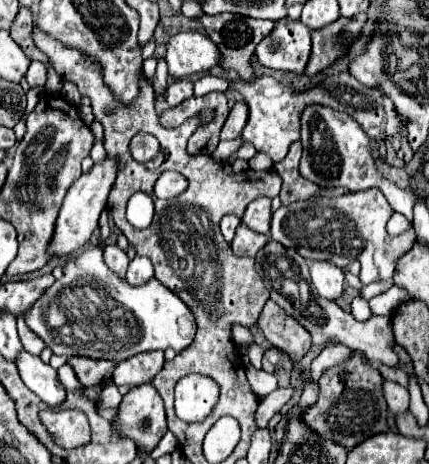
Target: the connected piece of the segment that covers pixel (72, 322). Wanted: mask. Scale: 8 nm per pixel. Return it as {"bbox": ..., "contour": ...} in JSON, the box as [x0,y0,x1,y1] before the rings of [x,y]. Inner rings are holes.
{"bbox":[23,227,195,363],"contour":[[[103,227],[97,247],[85,249],[67,261],[63,267],[63,279],[55,281],[23,315],[27,327],[45,341],[53,355],[79,355],[89,359],[109,359],[113,363],[121,363],[121,359],[129,359],[145,351],[163,351],[173,347],[179,353],[189,347],[195,337],[195,319],[189,307],[155,277],[141,287],[131,287],[125,279],[113,275],[113,271],[105,267],[103,259],[107,237],[109,227]],[[51,303],[65,313],[67,325],[55,331],[45,331],[45,317]]]}

